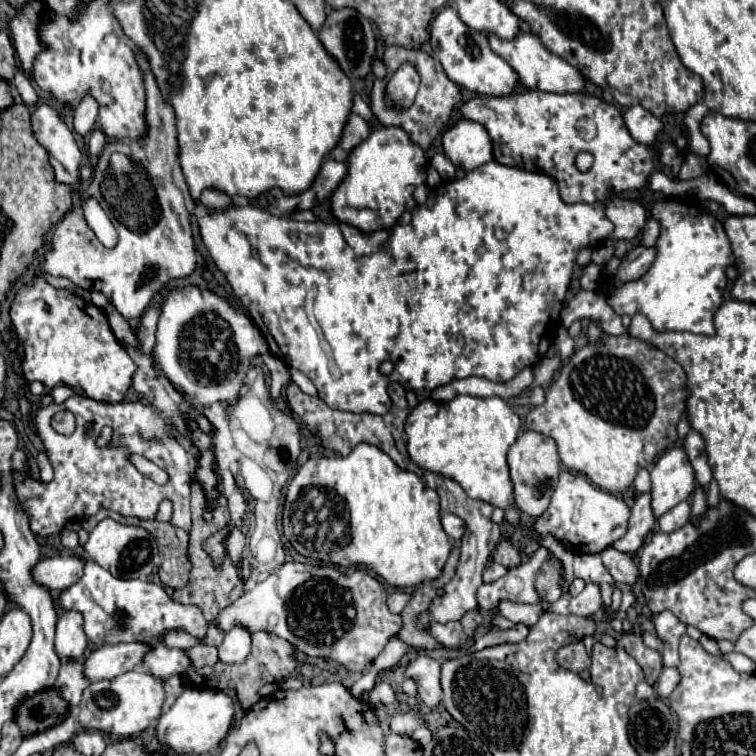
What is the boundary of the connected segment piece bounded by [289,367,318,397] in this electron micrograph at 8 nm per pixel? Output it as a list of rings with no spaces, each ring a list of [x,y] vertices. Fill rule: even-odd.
[[[289,367],[289,372],[291,375],[292,381],[306,393],[306,395],[312,395],[312,397],[316,397],[318,395],[318,391],[316,391],[316,387],[314,387],[314,383],[304,375],[304,373],[300,373],[300,371],[294,371],[294,368]]]

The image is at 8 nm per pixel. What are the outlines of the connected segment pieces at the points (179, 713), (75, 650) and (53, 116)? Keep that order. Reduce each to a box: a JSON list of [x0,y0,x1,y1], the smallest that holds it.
[[156,689,234,755],[56,611,88,661],[32,105,82,187]]

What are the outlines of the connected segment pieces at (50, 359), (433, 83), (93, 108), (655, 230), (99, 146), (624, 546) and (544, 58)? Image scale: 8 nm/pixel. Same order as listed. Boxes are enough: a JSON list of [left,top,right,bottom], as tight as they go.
[[10,277,136,403],[368,45,462,149],[74,95,98,135],[640,219,660,247],[88,130,106,155],[612,493,656,553],[488,31,586,93]]

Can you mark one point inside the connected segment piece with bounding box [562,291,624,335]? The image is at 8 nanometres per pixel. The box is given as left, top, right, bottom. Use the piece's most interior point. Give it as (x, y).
(592, 305)

